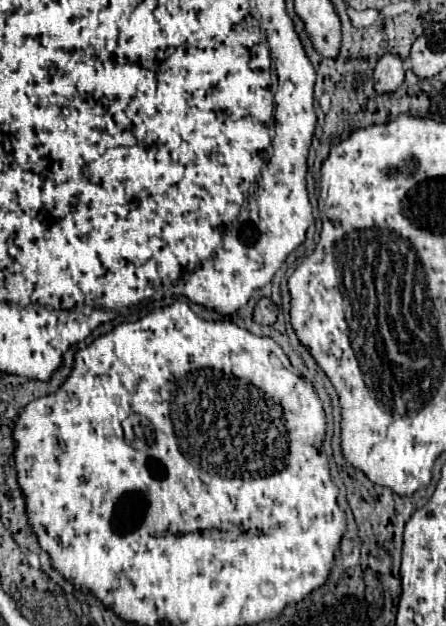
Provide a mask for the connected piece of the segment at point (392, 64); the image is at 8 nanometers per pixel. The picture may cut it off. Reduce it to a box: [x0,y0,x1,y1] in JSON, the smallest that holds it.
[375,53,405,93]

